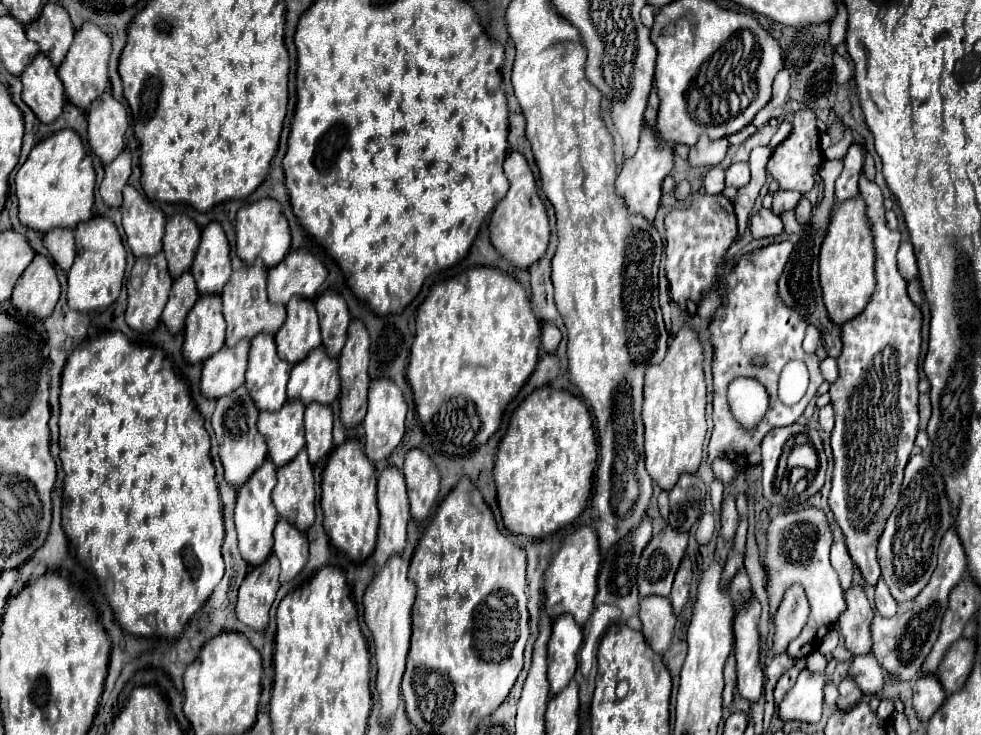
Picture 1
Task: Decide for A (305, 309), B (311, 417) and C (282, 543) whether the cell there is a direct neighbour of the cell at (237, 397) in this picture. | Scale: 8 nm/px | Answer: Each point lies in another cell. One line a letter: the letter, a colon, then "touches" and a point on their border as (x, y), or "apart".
A: apart
B: apart
C: apart

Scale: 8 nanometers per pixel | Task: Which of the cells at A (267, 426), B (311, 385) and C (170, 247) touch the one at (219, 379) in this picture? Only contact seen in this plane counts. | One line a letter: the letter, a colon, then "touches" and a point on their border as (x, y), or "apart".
A: apart
B: apart
C: apart

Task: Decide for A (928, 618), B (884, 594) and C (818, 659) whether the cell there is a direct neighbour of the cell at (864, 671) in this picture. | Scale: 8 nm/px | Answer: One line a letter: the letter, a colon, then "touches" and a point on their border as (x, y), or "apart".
A: touches (879, 663)
B: apart
C: apart

